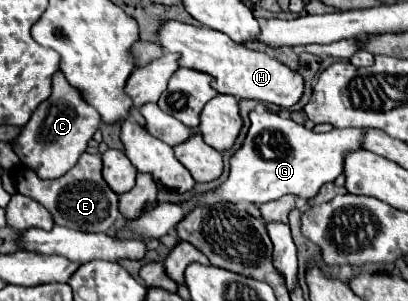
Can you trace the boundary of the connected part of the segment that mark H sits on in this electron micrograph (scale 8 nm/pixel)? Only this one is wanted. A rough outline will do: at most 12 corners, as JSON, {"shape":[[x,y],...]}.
{"shape":[[163,23],[179,65],[217,93],[291,109],[303,77],[225,33]]}

